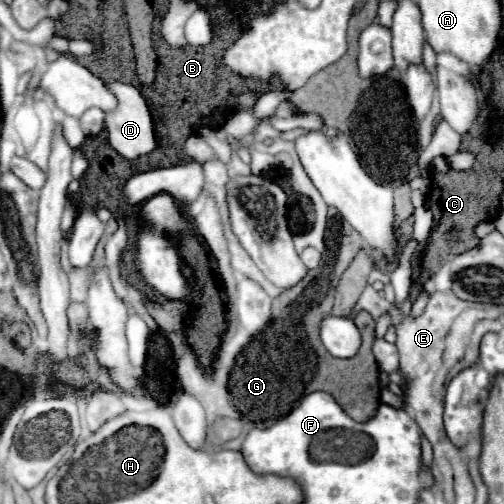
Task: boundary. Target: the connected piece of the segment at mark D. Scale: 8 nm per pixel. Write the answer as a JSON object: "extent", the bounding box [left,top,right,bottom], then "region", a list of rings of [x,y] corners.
{"extent":[106,82,156,160],"region":[[[112,82],[108,86],[116,94],[116,98],[118,98],[118,110],[112,110],[110,114],[106,114],[106,130],[108,130],[110,146],[118,154],[122,154],[124,158],[128,158],[128,160],[144,156],[144,154],[150,154],[156,148],[156,136],[154,136],[152,114],[150,114],[150,108],[148,108],[144,96],[132,84]]]}

